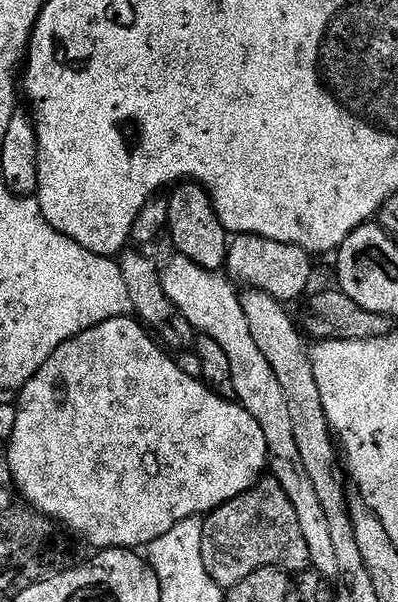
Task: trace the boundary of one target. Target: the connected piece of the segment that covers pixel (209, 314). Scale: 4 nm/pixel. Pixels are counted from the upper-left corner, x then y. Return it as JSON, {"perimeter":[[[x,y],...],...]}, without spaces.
{"perimeter":[[[176,254],[170,256],[165,268],[163,264],[160,269],[163,290],[173,303],[174,309],[183,318],[187,318],[187,322],[191,322],[191,326],[198,334],[207,338],[215,338],[215,342],[219,342],[219,346],[223,346],[224,352],[227,353],[227,359],[231,362],[233,396],[236,403],[245,408],[247,414],[251,414],[251,418],[255,418],[255,422],[259,422],[259,427],[263,429],[269,451],[268,471],[271,473],[272,479],[277,480],[279,486],[283,486],[283,494],[287,494],[291,506],[295,506],[295,515],[299,518],[299,526],[303,529],[303,539],[307,542],[307,554],[312,571],[324,576],[326,581],[333,582],[338,573],[338,561],[334,555],[333,539],[330,539],[329,527],[326,527],[326,518],[318,501],[318,495],[315,494],[311,480],[307,476],[307,472],[303,470],[303,462],[299,459],[295,434],[291,431],[291,418],[287,415],[287,402],[283,399],[283,389],[275,379],[275,373],[267,363],[267,358],[263,358],[259,346],[255,346],[255,338],[251,338],[251,326],[247,326],[247,314],[243,314],[240,295],[236,291],[233,293],[234,285],[221,272],[208,272],[203,270],[201,266],[195,266],[195,262],[191,262],[187,258]]]}

